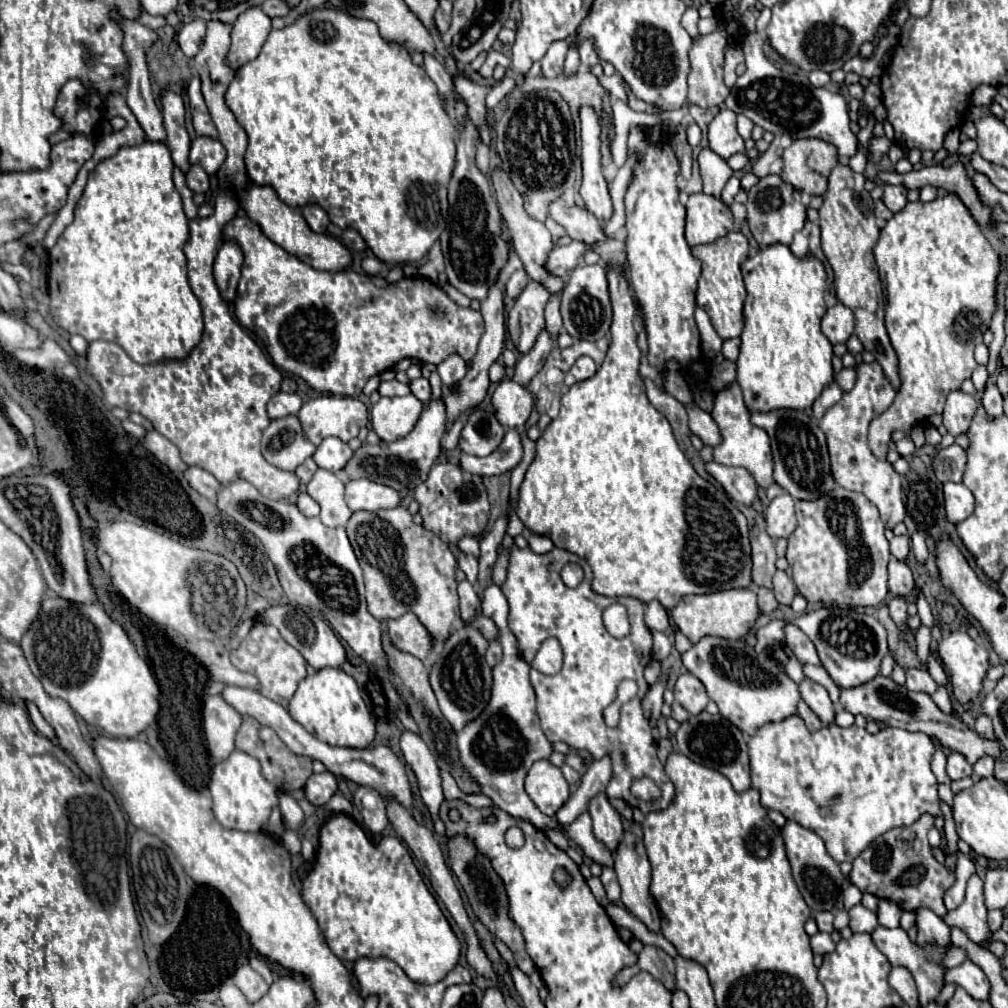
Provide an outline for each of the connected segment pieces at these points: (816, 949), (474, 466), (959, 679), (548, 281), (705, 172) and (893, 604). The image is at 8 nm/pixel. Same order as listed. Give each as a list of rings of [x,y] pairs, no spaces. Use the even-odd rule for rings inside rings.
[[[817,932],[817,934],[811,938],[811,950],[813,950],[813,954],[821,954],[821,956],[831,954],[831,952],[835,950],[835,942],[831,940],[829,934]]]
[[[507,430],[503,442],[495,452],[491,452],[485,458],[461,454],[461,468],[465,472],[477,474],[477,476],[495,476],[503,472],[511,472],[523,458],[523,446],[521,436],[517,430]]]
[[[951,632],[939,642],[939,658],[943,660],[953,696],[965,704],[977,698],[981,682],[989,670],[987,650],[967,632]]]
[[[495,170],[493,176],[491,176],[491,180],[493,180],[493,188],[495,188],[495,196],[497,196],[497,202],[499,202],[501,216],[507,220],[509,232],[511,232],[513,242],[515,242],[515,250],[517,250],[517,254],[519,254],[519,258],[521,258],[525,270],[527,270],[527,274],[529,274],[535,282],[543,284],[551,294],[561,292],[561,290],[565,288],[565,280],[563,280],[561,276],[551,274],[551,272],[545,268],[547,256],[549,256],[549,252],[553,250],[553,240],[551,240],[549,230],[545,228],[545,224],[541,224],[541,222],[537,222],[537,220],[533,220],[533,218],[529,218],[529,216],[525,214],[525,210],[523,210],[523,196],[515,190],[515,186],[511,186],[511,178],[507,178],[507,174],[505,174],[503,170]]]
[[[703,148],[699,152],[697,164],[699,164],[701,180],[703,180],[703,192],[709,196],[721,198],[721,190],[723,190],[725,182],[733,176],[733,170],[711,148]]]
[[[893,598],[889,602],[889,610],[891,610],[891,618],[895,620],[895,624],[903,630],[903,622],[907,620],[907,602],[903,598]]]

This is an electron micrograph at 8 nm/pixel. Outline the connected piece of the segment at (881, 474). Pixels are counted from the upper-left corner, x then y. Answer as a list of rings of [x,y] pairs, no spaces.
[[[877,362],[857,364],[855,370],[857,370],[855,386],[849,392],[843,392],[843,398],[823,414],[823,418],[819,420],[819,428],[827,436],[831,472],[835,482],[847,490],[861,492],[867,500],[871,500],[879,508],[883,524],[891,530],[895,524],[903,522],[903,518],[908,514],[906,504],[903,503],[901,476],[893,470],[893,466],[887,460],[877,460],[871,454],[867,444],[867,428],[875,416],[883,414],[883,410],[891,406],[897,392],[885,380],[885,374]]]

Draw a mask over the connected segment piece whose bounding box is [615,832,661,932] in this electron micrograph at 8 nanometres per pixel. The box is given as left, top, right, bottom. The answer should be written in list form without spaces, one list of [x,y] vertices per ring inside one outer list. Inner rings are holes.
[[[625,832],[617,850],[615,850],[615,874],[619,878],[619,884],[621,884],[621,902],[627,906],[627,910],[631,910],[641,922],[647,924],[649,930],[653,932],[659,932],[659,912],[657,912],[657,906],[655,906],[655,900],[651,898],[649,894],[649,882],[651,882],[651,866],[649,866],[649,860],[647,860],[647,854],[645,854],[645,846],[643,846],[643,840],[633,834],[633,832]]]

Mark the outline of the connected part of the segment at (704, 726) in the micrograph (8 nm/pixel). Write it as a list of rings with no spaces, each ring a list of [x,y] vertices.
[[[701,712],[699,716],[689,716],[687,722],[683,722],[675,734],[679,752],[691,758],[693,762],[699,762],[707,768],[719,770],[723,776],[729,778],[735,792],[749,790],[751,776],[749,776],[749,756],[747,756],[747,742],[743,732],[731,724],[723,716],[711,716],[707,712]]]

